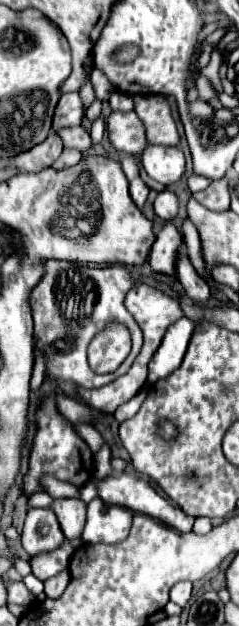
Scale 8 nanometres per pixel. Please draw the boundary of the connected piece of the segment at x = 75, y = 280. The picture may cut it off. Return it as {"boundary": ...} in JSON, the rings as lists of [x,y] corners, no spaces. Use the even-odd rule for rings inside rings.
{"boundary":[[[45,262],[43,266],[43,276],[37,282],[37,286],[31,290],[29,304],[31,304],[31,314],[35,322],[35,338],[37,338],[37,348],[43,352],[47,360],[47,372],[65,378],[73,384],[79,384],[83,388],[99,388],[115,378],[123,376],[133,360],[137,358],[141,344],[143,344],[143,334],[133,320],[133,316],[125,310],[123,300],[129,288],[133,286],[133,280],[129,272],[123,266],[109,266],[109,268],[89,268],[73,262]],[[97,322],[119,322],[131,332],[131,342],[133,348],[125,362],[111,374],[95,374],[89,364],[87,364],[87,346],[97,334]]]}

